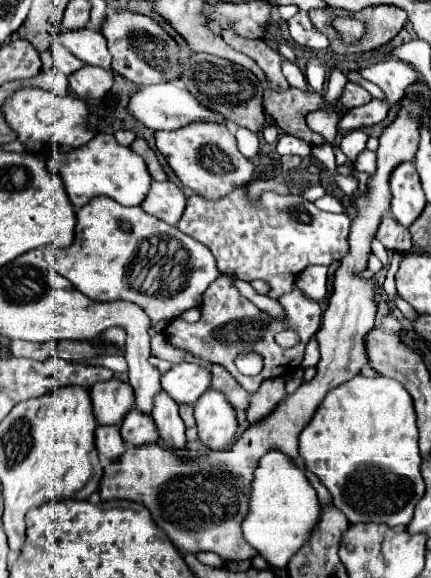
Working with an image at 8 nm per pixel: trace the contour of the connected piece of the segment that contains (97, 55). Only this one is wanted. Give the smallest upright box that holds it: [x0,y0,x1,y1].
[59,29,111,69]

